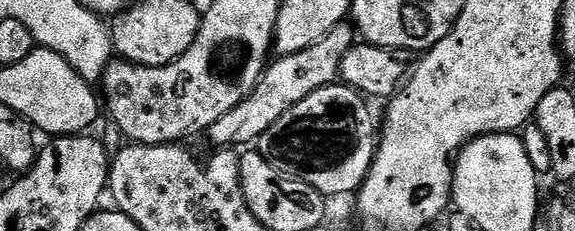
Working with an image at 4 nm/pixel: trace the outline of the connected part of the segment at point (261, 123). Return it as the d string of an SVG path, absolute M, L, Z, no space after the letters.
M345 23L335 25L321 41L302 51L277 56L265 69L253 93L242 99L242 103L238 103L234 111L226 111L226 115L222 115L218 123L206 130L206 137L209 137L216 147L244 147L240 145L246 144L247 141L259 142L260 136L270 131L270 127L278 123L278 119L282 119L282 115L286 115L290 107L302 103L306 95L314 95L314 91L333 84L339 78L342 59L346 51L352 49L353 44L353 26Z

